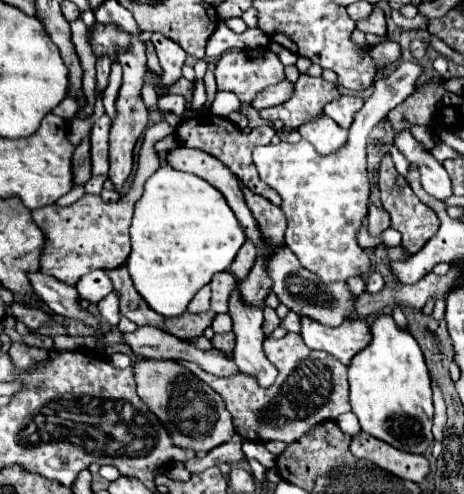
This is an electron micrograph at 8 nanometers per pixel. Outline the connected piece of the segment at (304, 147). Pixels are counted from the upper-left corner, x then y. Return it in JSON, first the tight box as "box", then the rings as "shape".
{"box":[254,62,424,282],"shape":[[[400,62],[390,76],[378,78],[372,98],[364,102],[362,110],[354,116],[348,144],[334,156],[320,156],[306,140],[300,140],[298,144],[268,144],[254,150],[254,164],[260,178],[282,196],[282,212],[288,218],[286,246],[298,256],[306,270],[314,272],[324,282],[348,280],[370,272],[370,258],[356,242],[356,232],[366,218],[370,198],[366,138],[392,108],[416,90],[422,72],[424,68],[418,62]]]}

